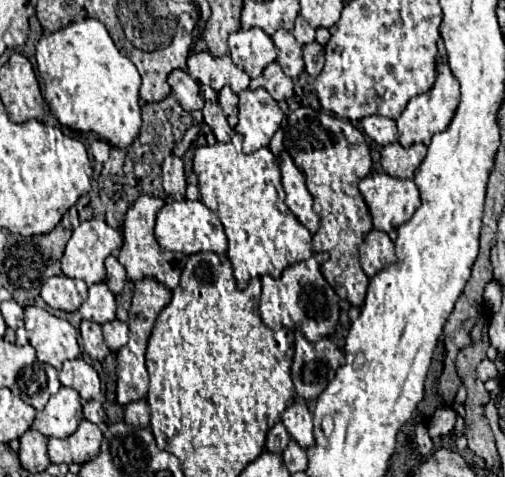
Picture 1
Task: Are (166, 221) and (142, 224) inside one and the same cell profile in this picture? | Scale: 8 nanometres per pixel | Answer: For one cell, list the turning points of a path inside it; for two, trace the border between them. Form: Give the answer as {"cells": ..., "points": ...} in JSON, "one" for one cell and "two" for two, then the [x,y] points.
{"cells":"two","points":[[164,201],[164,206],[157,214],[156,224],[154,225],[155,238],[161,245],[161,248],[164,248],[166,251],[180,252],[188,255]]}

